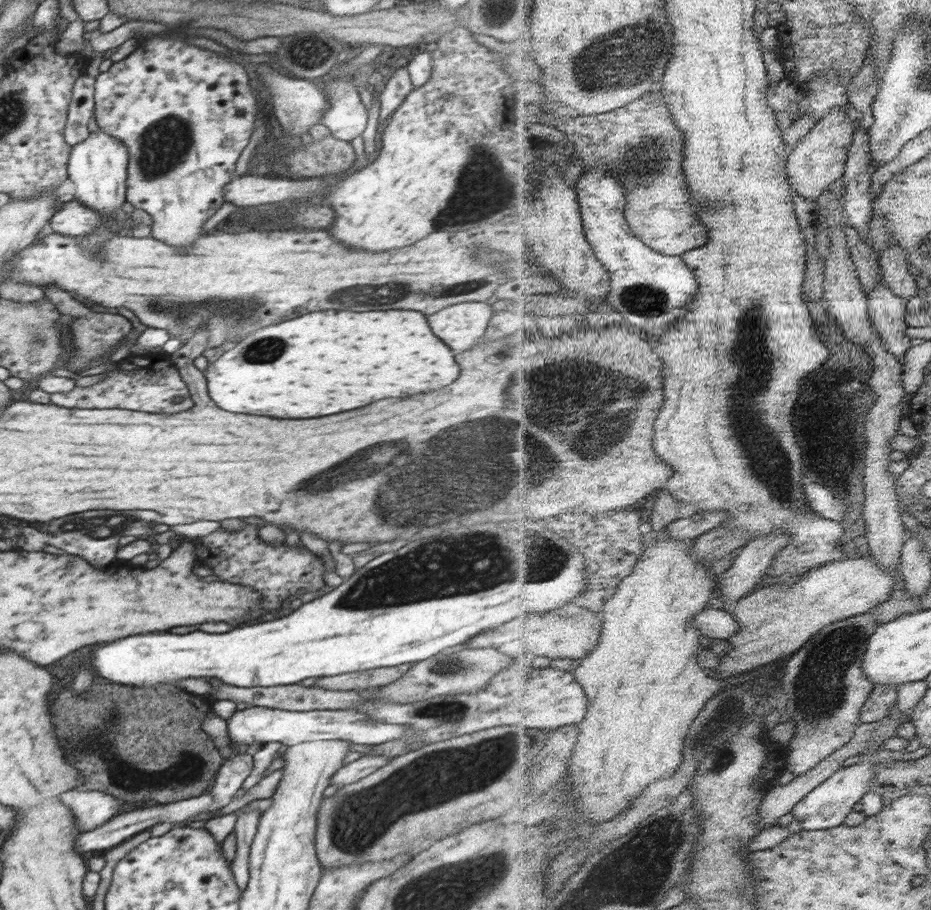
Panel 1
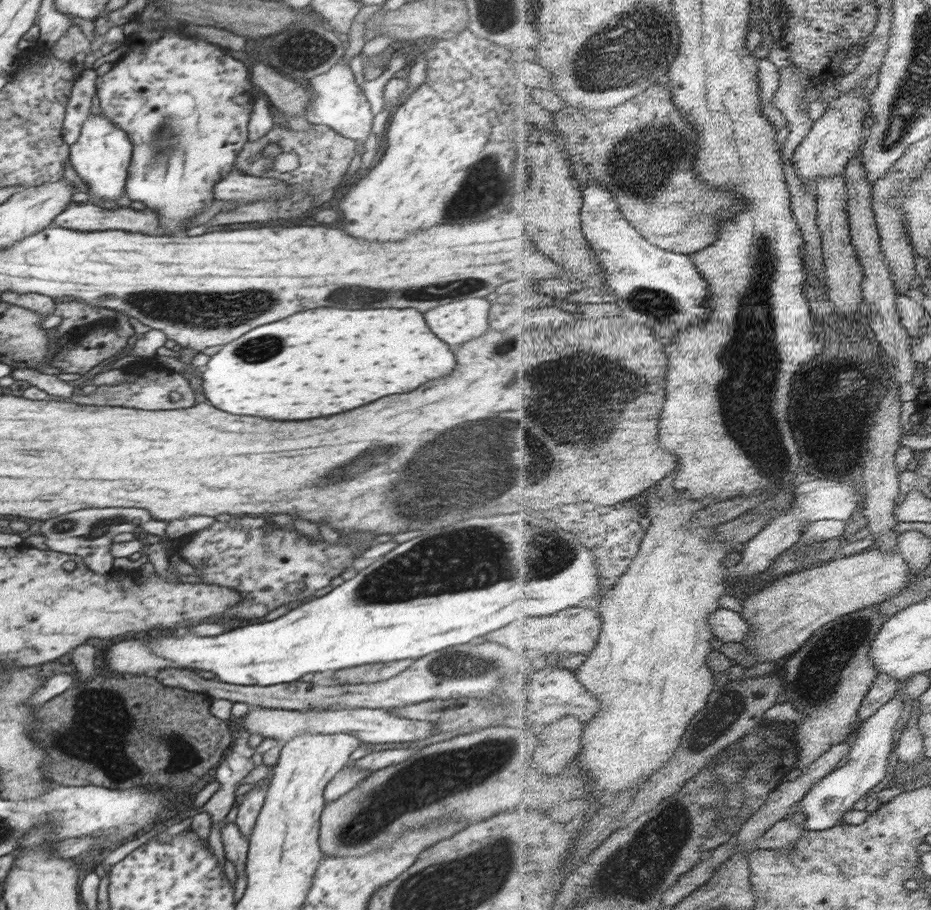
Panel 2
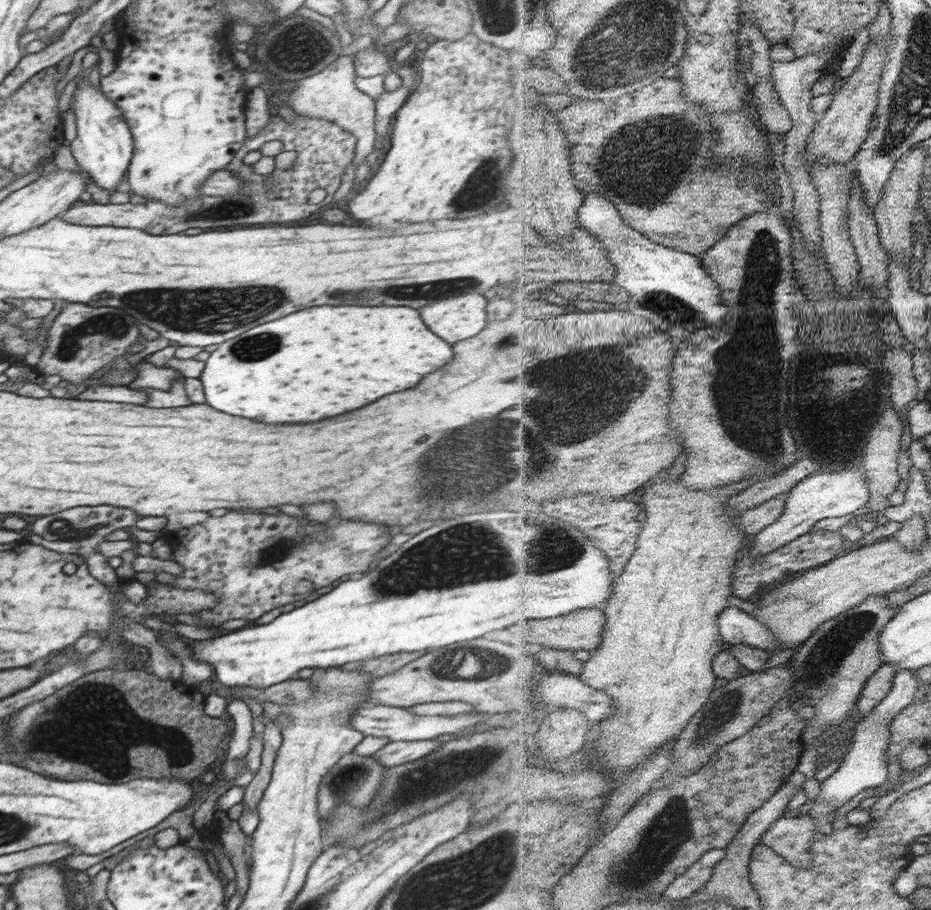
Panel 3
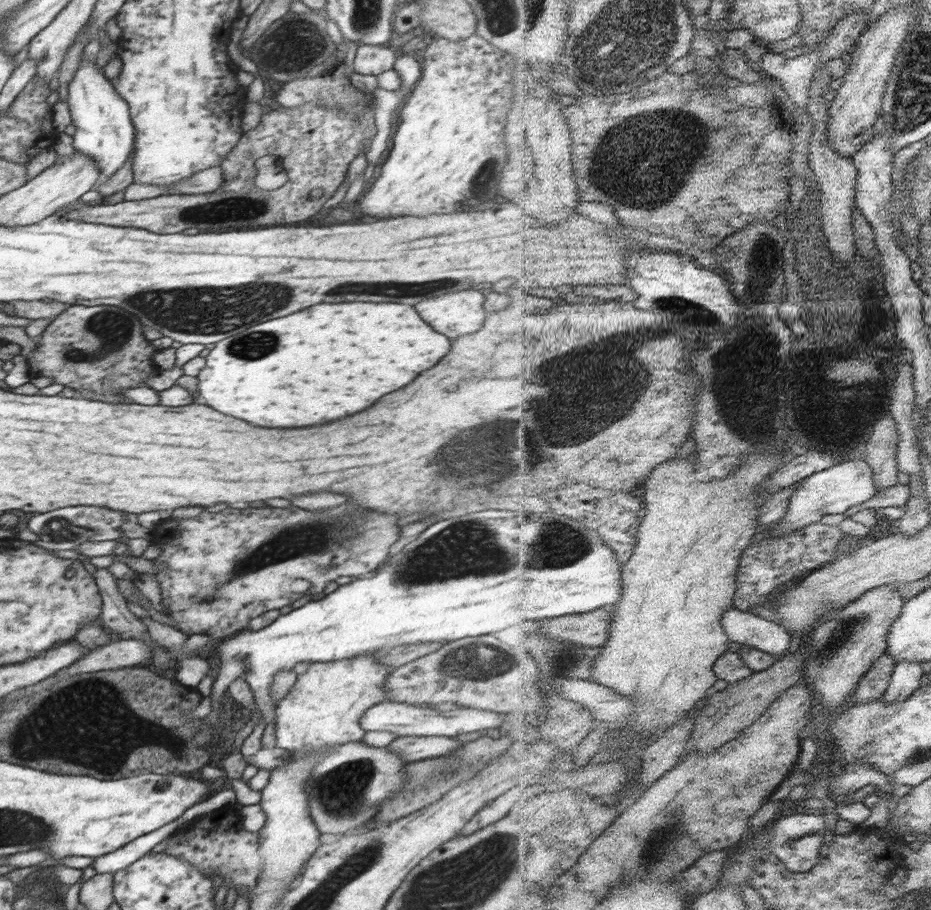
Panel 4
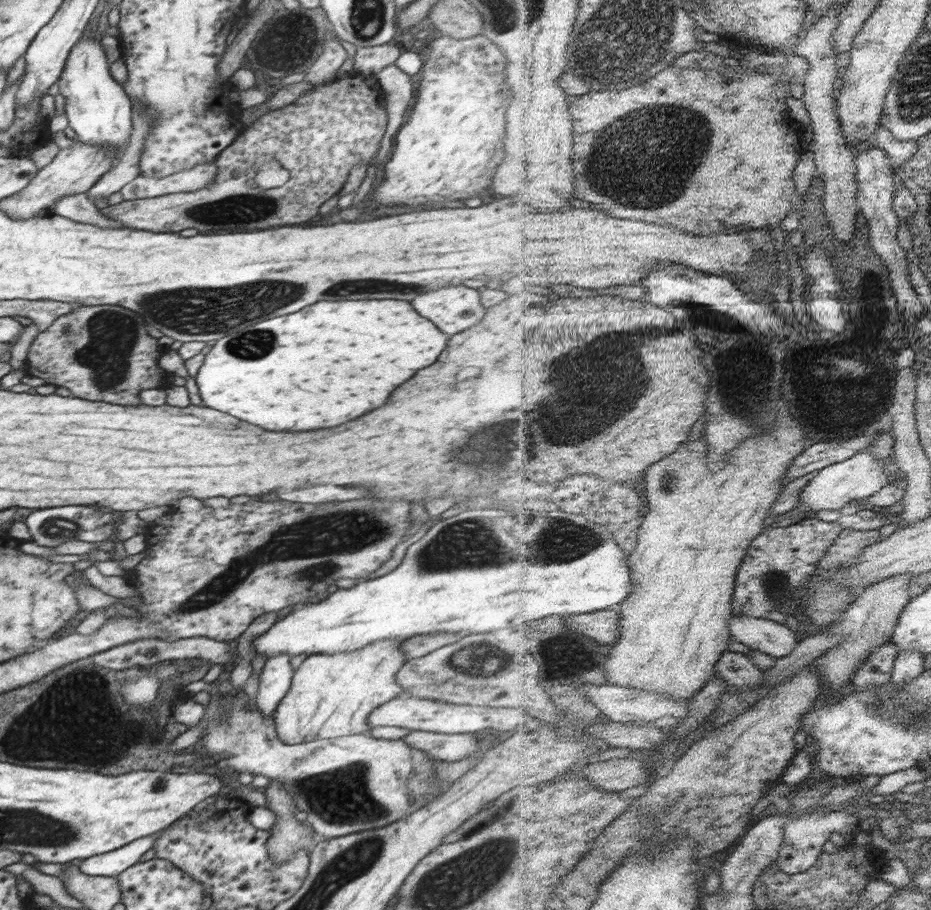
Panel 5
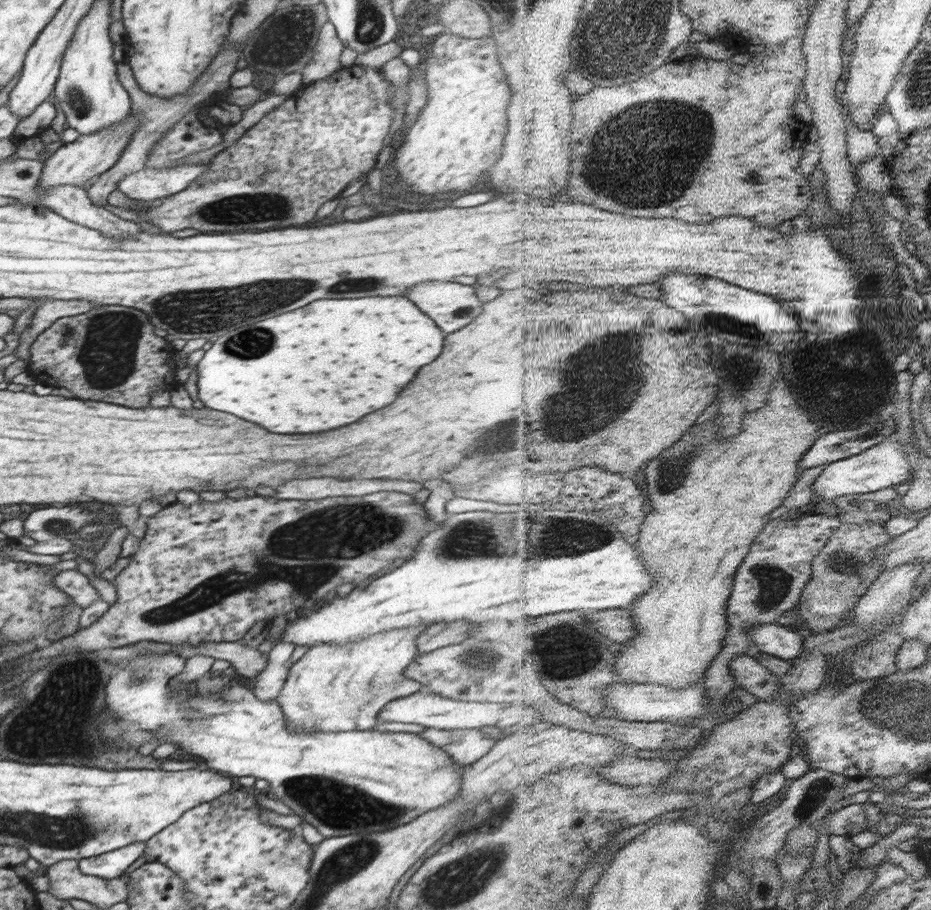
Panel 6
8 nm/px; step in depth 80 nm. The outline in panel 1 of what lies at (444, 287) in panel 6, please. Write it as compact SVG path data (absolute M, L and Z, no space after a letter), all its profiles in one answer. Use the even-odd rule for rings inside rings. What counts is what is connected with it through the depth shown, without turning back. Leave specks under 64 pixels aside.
M468 301L442 308L434 316L428 316L428 322L440 340L444 340L452 350L464 352L492 334L488 322L493 315L490 301Z

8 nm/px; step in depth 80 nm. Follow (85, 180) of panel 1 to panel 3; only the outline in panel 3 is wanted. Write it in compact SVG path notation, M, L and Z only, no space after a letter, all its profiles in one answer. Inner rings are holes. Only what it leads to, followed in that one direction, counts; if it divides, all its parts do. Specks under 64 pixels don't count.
M88 80L77 85L72 105L75 106L77 135L71 142L71 151L79 170L87 172L92 181L110 193L122 189L121 180L133 157L133 136L119 105L110 100L101 87L95 88Z

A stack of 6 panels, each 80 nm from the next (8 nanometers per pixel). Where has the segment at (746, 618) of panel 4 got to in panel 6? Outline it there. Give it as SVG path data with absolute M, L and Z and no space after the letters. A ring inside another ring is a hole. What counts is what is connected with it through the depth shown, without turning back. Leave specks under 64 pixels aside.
M779 623L760 625L751 630L751 637L762 652L786 660L798 658L807 641L800 632Z

